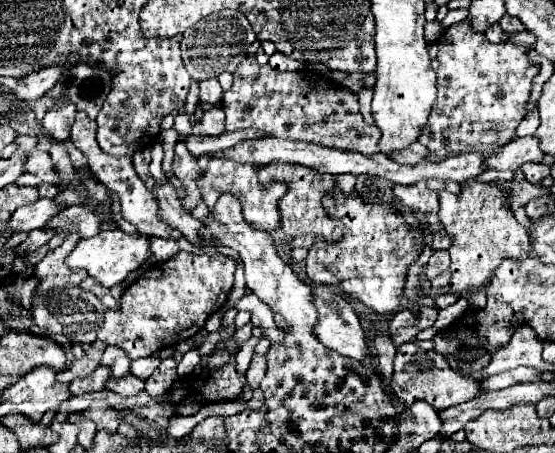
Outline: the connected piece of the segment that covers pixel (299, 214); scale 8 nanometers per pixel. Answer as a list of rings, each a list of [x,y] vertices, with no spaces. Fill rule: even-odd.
[[[283,165],[283,167],[277,167],[273,171],[273,175],[279,179],[285,179],[287,187],[289,187],[289,191],[277,203],[285,235],[297,237],[303,233],[314,233],[317,236],[319,233],[323,233],[329,243],[341,240],[342,230],[333,220],[329,219],[327,211],[321,207],[323,195],[335,187],[335,177],[331,177],[327,173],[317,173],[317,171],[303,167],[303,165]]]

